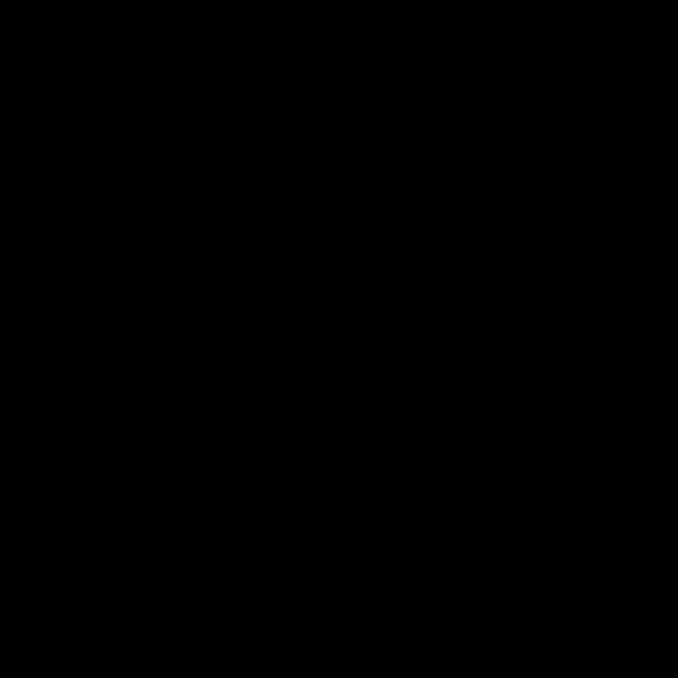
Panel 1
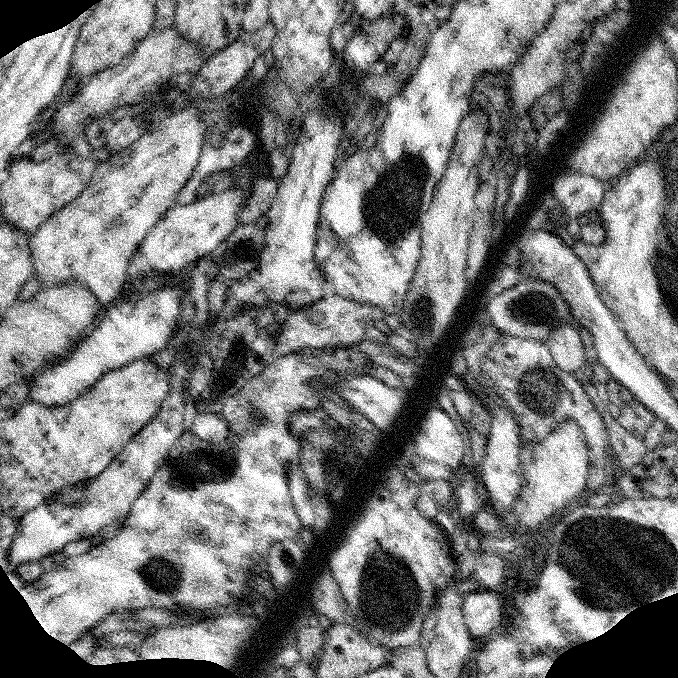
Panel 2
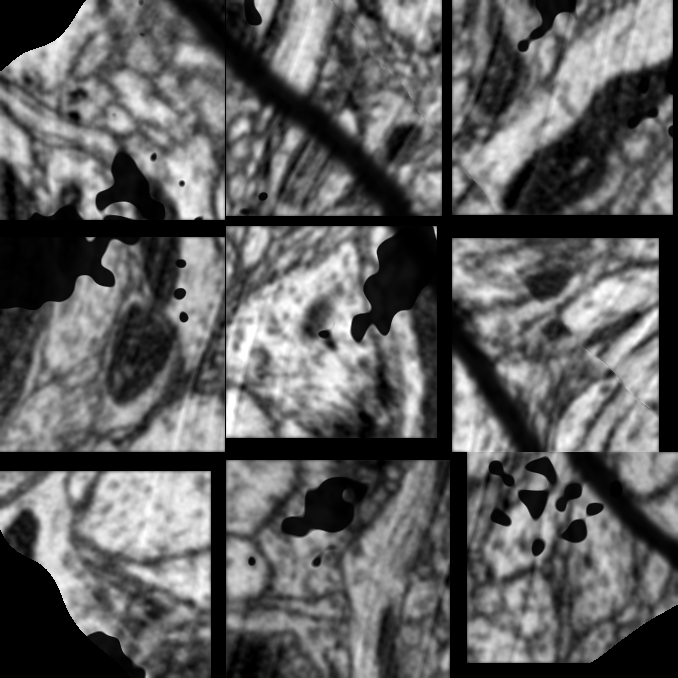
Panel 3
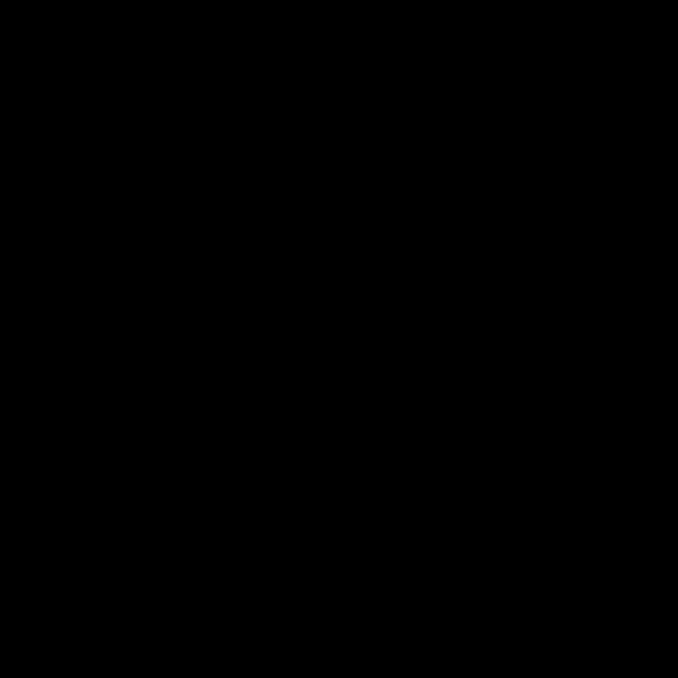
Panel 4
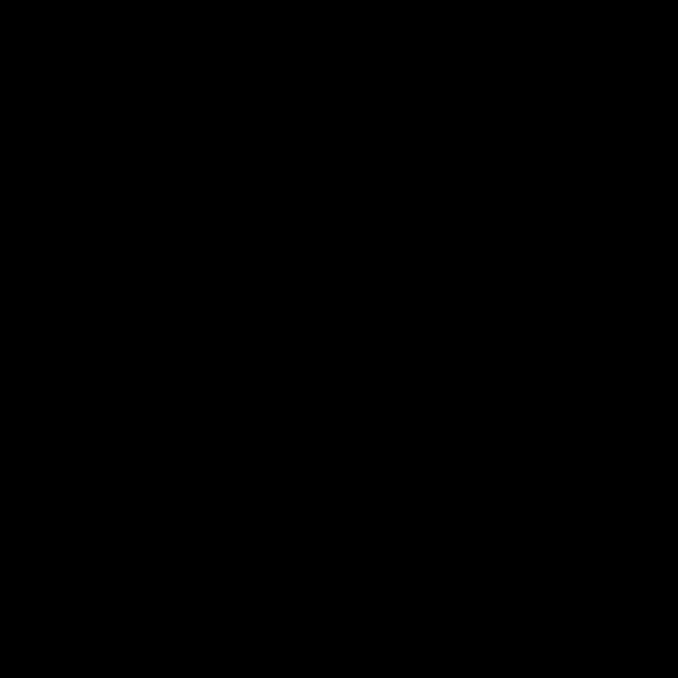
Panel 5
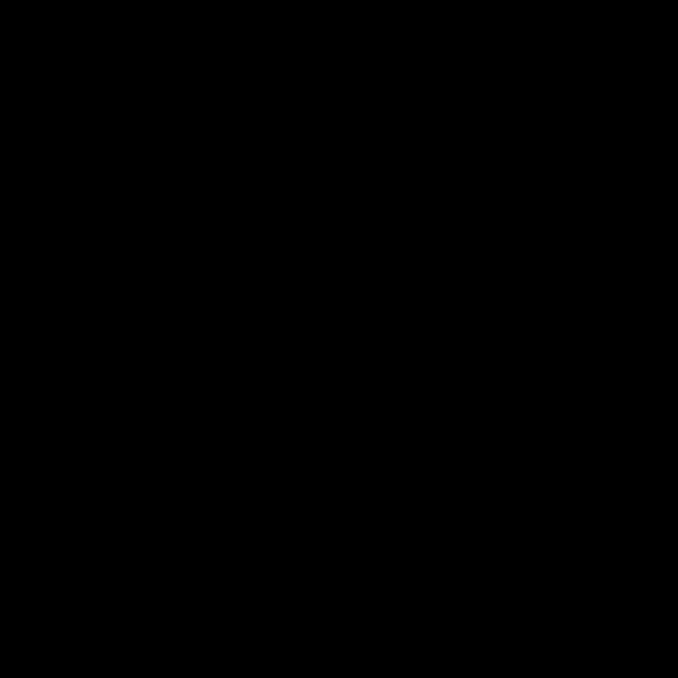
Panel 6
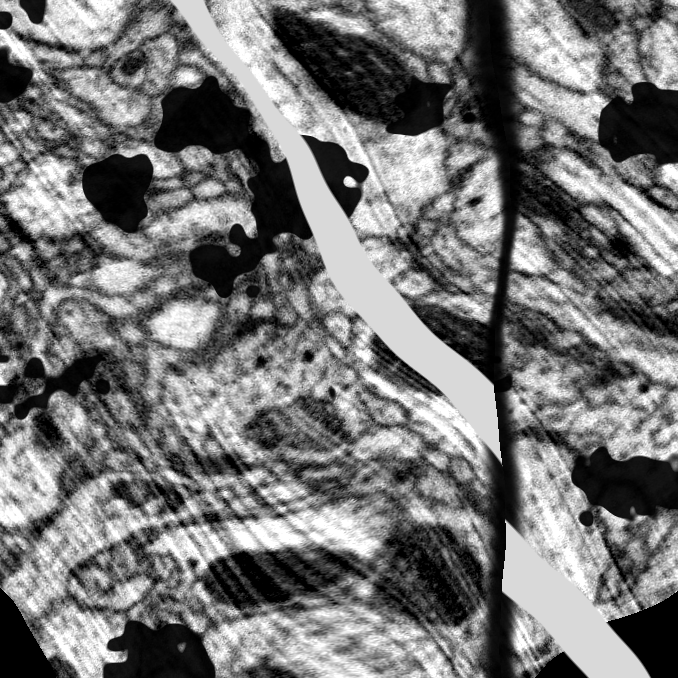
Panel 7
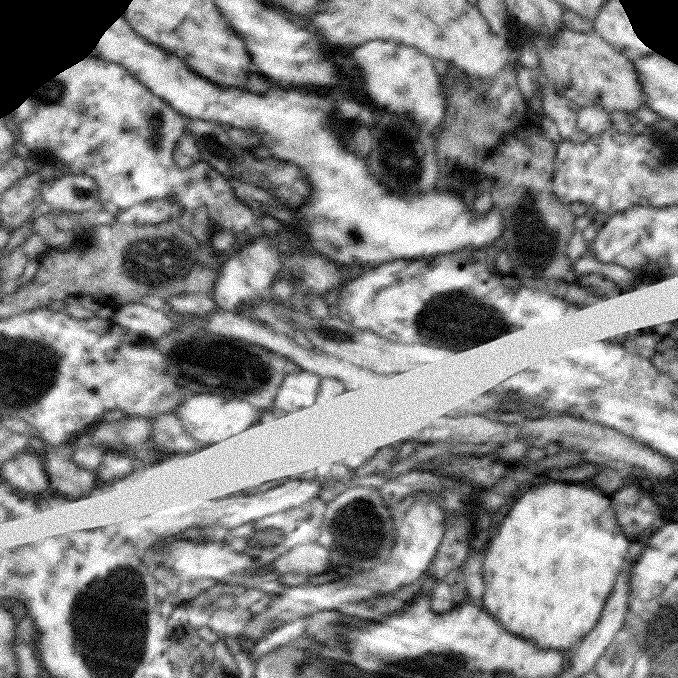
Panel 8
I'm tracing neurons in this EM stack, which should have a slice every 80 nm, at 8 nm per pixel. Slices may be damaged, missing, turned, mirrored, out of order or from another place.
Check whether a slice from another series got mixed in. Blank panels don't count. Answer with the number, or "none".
none

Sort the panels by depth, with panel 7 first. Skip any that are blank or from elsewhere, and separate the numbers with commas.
7, 3, 2, 8

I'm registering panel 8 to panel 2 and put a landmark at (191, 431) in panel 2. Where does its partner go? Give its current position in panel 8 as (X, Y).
(187, 122)

